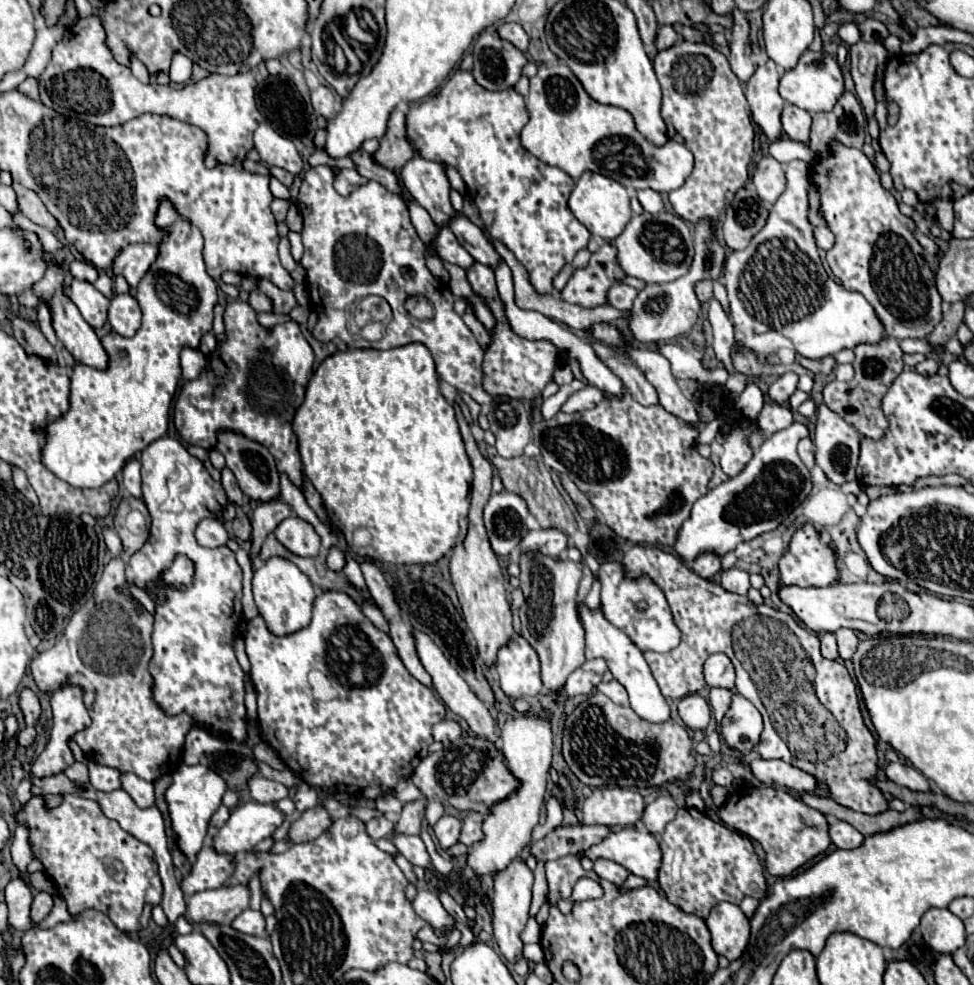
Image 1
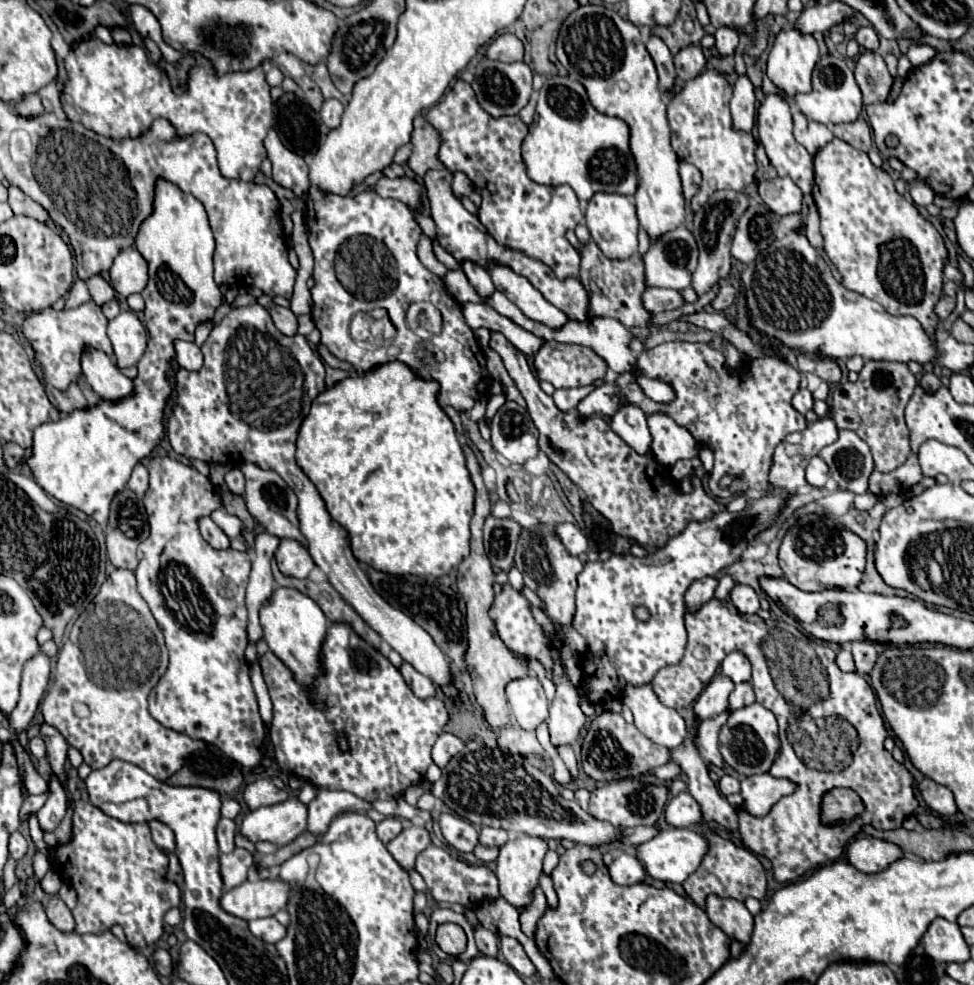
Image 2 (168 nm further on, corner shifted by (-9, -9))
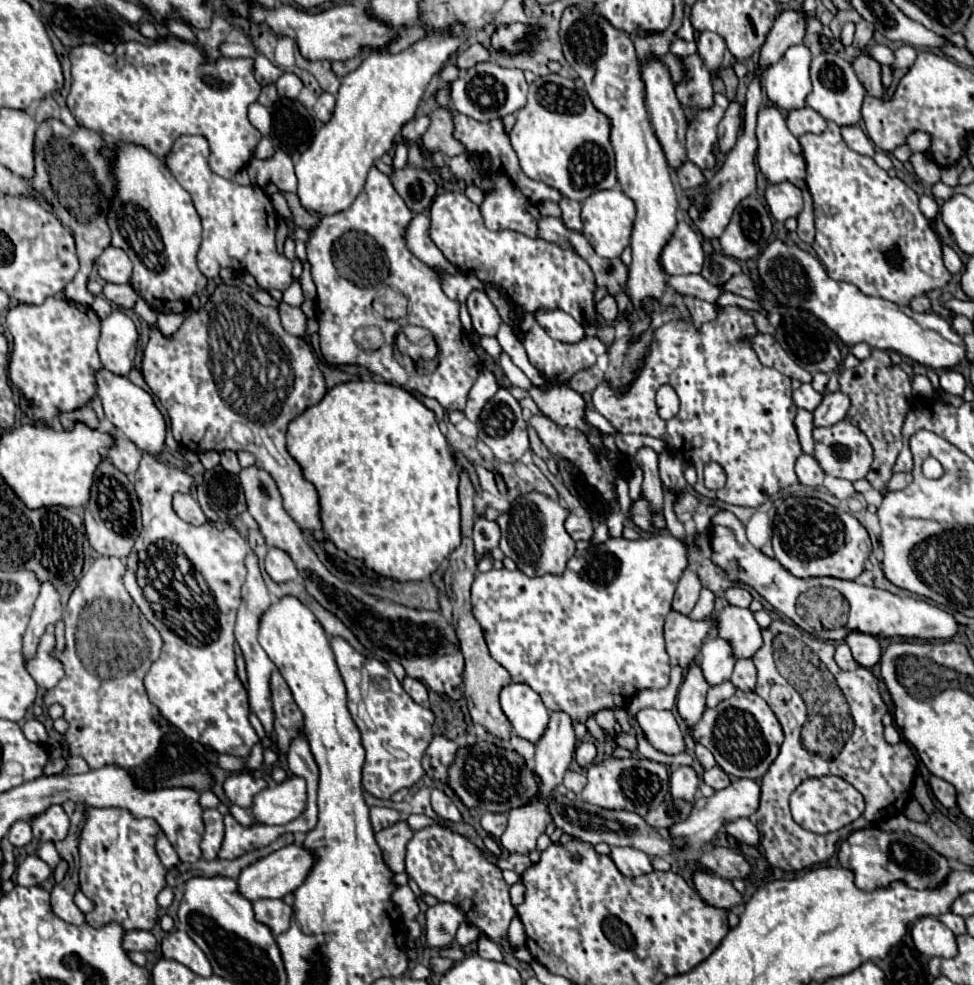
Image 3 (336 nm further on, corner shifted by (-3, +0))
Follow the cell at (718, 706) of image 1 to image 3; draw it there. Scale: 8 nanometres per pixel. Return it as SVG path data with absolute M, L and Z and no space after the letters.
M738 659L730 681L742 691L752 691L756 685L756 667L752 659Z

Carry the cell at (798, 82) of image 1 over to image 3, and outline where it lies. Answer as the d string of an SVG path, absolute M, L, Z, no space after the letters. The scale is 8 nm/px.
M826 51L826 53L820 53L818 57L812 59L810 75L812 75L814 89L806 101L808 107L818 111L826 121L834 121L838 127L860 125L860 121L862 121L860 109L862 109L862 101L866 97L866 91L864 91L862 83L858 81L852 65L846 63L840 55Z

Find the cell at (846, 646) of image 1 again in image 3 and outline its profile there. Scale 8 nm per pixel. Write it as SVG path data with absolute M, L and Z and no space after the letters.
M850 631L846 637L848 647L854 653L854 659L862 665L862 667L872 667L880 661L882 657L882 649L878 643L878 637L868 635L868 633L860 633L860 631Z

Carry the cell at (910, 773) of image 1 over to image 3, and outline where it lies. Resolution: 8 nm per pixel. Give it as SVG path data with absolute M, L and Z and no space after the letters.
M932 777L932 779L930 779L930 787L932 787L932 793L936 795L936 799L938 799L946 809L956 807L956 789L954 789L948 781L944 781L944 779L940 779L940 777Z

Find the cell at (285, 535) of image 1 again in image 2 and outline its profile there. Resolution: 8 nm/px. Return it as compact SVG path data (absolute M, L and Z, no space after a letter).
M292 538L280 540L280 546L276 550L276 562L278 568L282 568L282 572L294 578L308 578L312 568L316 568L308 548Z

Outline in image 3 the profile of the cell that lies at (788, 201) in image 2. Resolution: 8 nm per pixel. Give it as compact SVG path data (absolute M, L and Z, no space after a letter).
M792 183L768 185L766 201L770 205L772 215L778 221L786 221L788 217L798 217L802 211L802 191Z

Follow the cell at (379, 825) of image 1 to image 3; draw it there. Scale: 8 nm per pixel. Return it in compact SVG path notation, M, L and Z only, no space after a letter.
M370 807L370 819L372 819L374 831L382 831L382 829L398 823L402 819L402 815L390 807Z

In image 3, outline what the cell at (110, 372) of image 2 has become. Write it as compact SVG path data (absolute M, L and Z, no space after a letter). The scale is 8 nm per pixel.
M100 369L96 373L96 381L98 381L98 397L104 405L106 419L118 431L122 431L140 451L144 451L152 457L162 455L162 451L166 447L166 421L164 421L164 415L154 405L152 397L144 389L136 387L128 377L112 375L110 371L104 371L104 369Z

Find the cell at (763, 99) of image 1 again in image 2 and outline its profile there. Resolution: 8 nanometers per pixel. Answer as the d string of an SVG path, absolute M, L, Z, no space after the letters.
M766 94L766 98L762 100L760 108L758 108L758 136L762 146L766 148L766 154L772 162L772 166L778 170L778 176L790 176L794 180L794 184L808 194L814 186L814 168L812 168L812 156L806 152L806 148L802 144L796 142L796 138L792 136L792 112L790 106L786 102L786 98L782 94Z

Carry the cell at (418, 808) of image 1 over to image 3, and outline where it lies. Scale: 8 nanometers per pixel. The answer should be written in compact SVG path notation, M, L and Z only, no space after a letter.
M398 821L396 825L378 831L376 841L382 849L384 863L392 873L402 873L404 871L404 857L406 857L406 845L412 839L414 831L408 827L406 821Z

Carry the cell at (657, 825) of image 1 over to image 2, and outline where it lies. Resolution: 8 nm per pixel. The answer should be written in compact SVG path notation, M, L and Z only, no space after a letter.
M678 794L674 796L664 810L666 824L672 828L690 828L692 824L698 824L702 820L698 802L690 794Z

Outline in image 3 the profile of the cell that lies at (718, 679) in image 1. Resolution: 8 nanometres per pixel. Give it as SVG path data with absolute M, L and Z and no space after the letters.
M726 605L718 615L718 633L732 643L732 651L738 659L754 657L764 643L762 629L756 623L752 611L732 605Z

